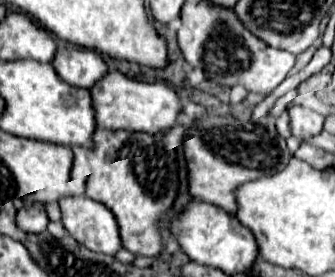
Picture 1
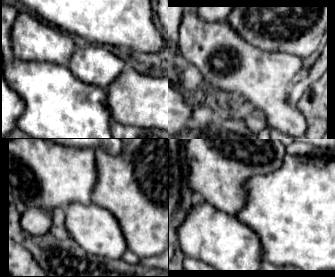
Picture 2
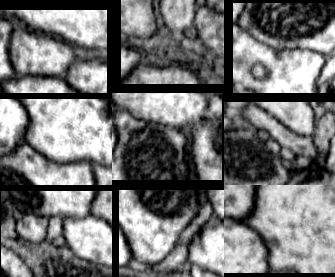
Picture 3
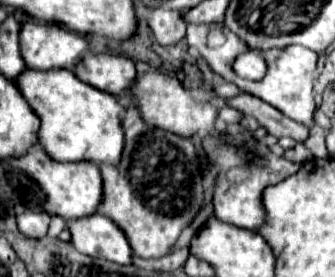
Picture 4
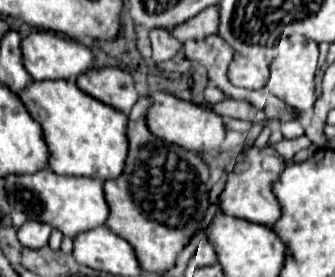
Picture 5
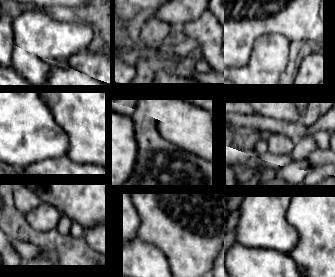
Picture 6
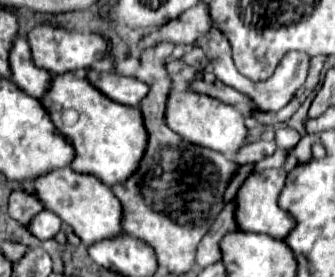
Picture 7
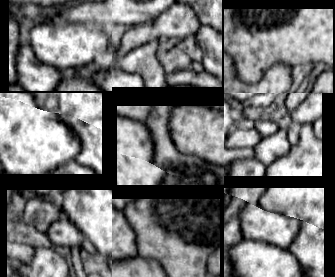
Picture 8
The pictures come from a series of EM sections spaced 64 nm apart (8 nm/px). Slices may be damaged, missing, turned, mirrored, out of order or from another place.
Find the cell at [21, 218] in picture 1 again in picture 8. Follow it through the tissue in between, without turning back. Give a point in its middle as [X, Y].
[63, 233]

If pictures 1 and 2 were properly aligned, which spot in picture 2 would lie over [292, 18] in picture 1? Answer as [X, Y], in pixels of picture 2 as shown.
[292, 21]

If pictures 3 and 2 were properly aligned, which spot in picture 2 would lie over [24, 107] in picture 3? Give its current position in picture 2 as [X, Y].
[26, 100]

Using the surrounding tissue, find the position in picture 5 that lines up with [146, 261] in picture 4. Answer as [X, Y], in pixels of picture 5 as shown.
[144, 271]

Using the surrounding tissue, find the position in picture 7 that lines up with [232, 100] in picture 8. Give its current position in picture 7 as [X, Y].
[254, 111]

